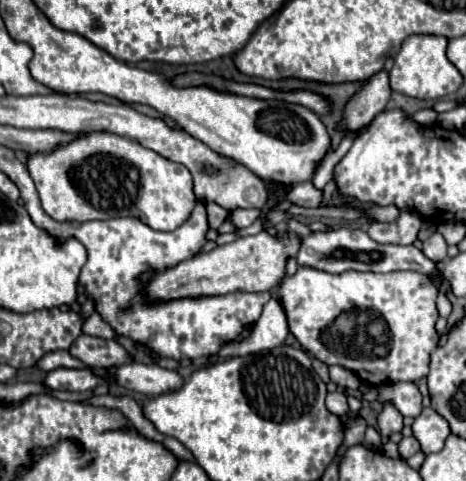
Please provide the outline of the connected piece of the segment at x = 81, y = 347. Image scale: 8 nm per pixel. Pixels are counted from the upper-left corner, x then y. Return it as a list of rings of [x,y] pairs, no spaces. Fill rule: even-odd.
[[[81,335],[79,339],[75,339],[75,343],[69,347],[69,353],[75,355],[75,359],[83,361],[87,367],[95,369],[105,369],[113,365],[119,367],[131,361],[125,347],[121,347],[117,341],[91,335]]]

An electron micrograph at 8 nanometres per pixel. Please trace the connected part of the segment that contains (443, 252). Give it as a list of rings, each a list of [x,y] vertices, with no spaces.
[[[435,231],[429,239],[423,241],[421,251],[423,251],[431,261],[439,261],[439,259],[445,259],[445,257],[447,257],[447,243],[445,243],[443,235]]]

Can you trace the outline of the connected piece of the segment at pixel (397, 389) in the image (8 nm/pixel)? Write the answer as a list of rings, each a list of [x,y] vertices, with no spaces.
[[[393,383],[379,387],[379,401],[391,401],[401,415],[407,417],[417,417],[421,413],[421,399],[421,391],[415,383]]]

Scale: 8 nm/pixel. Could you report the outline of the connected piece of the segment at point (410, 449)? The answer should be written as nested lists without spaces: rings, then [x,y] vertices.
[[[403,437],[401,443],[399,443],[399,453],[401,453],[403,459],[415,455],[419,449],[421,449],[421,447],[419,447],[419,441],[417,441],[415,437]]]

